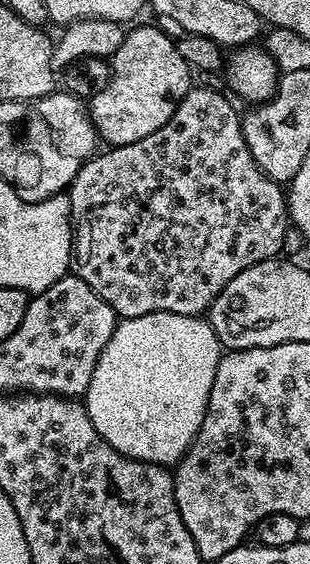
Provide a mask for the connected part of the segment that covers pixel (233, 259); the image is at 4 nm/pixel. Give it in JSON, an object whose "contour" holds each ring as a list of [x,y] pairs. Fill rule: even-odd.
{"contour":[[[193,85],[158,132],[150,132],[134,144],[105,149],[105,154],[97,153],[74,176],[67,191],[72,205],[74,273],[120,318],[150,312],[203,315],[238,272],[277,257],[288,230],[290,234],[285,191],[254,164],[254,156],[246,148],[241,115],[236,115],[233,99],[225,94]]]}

